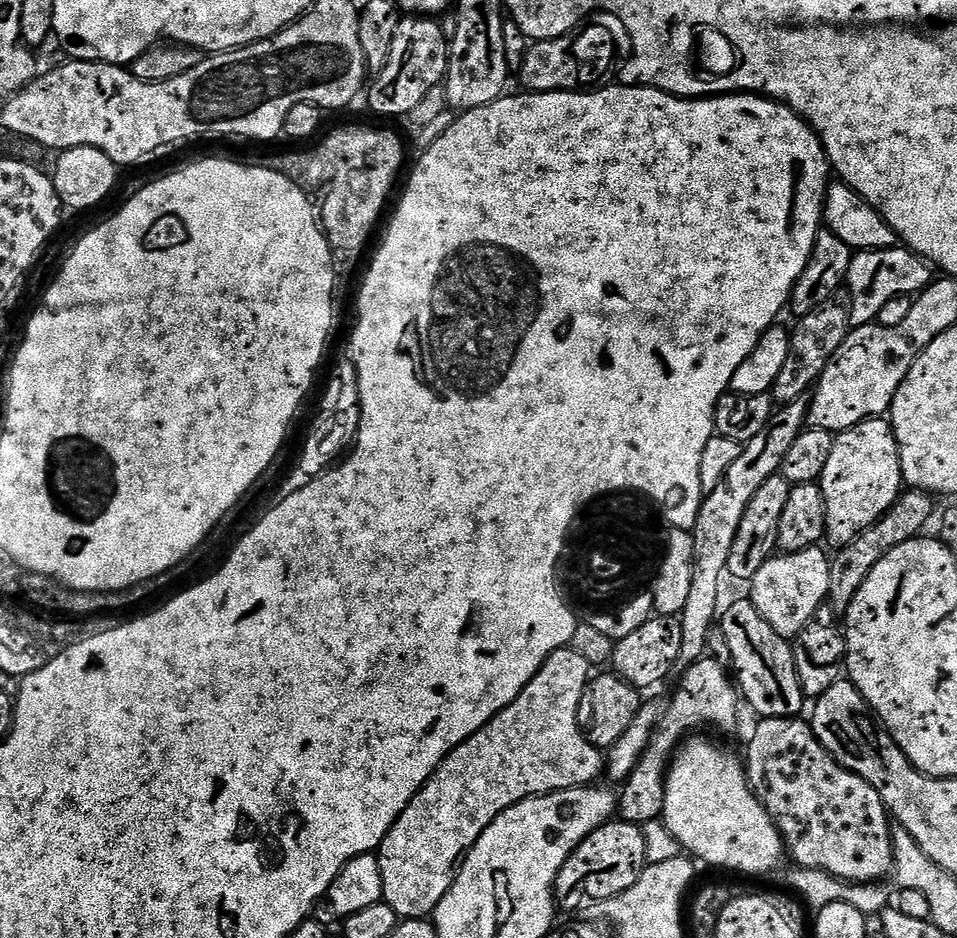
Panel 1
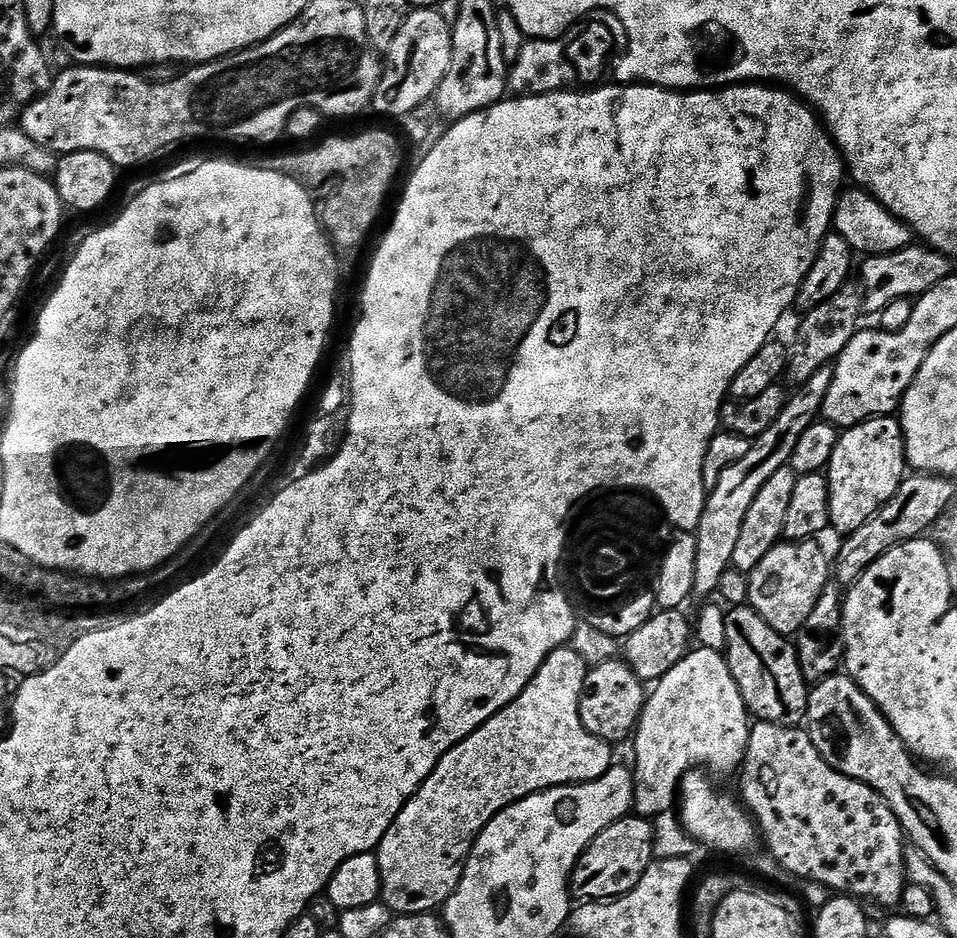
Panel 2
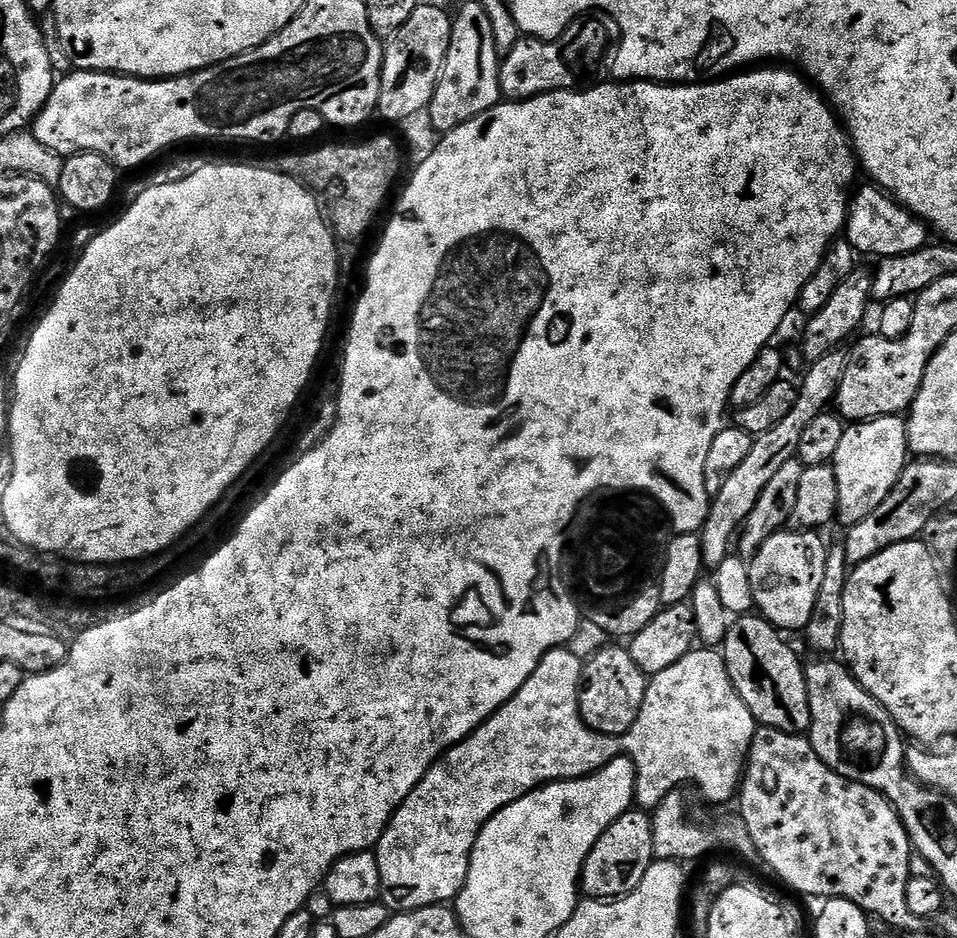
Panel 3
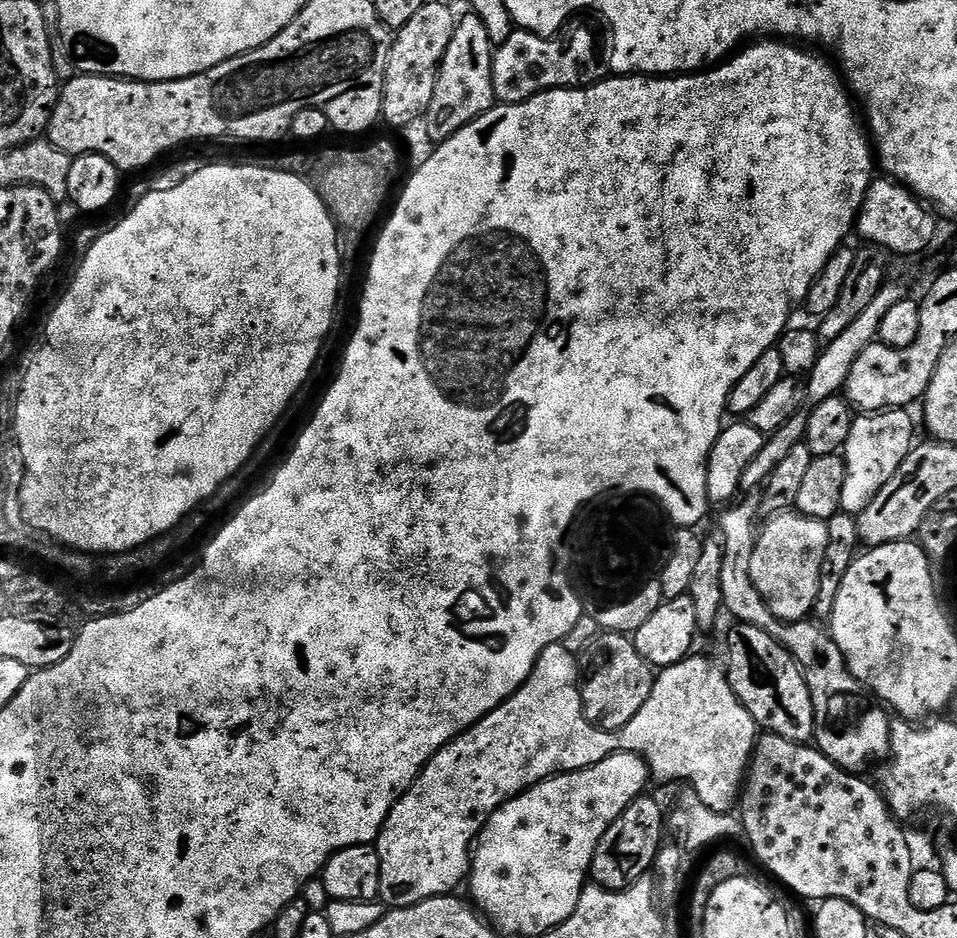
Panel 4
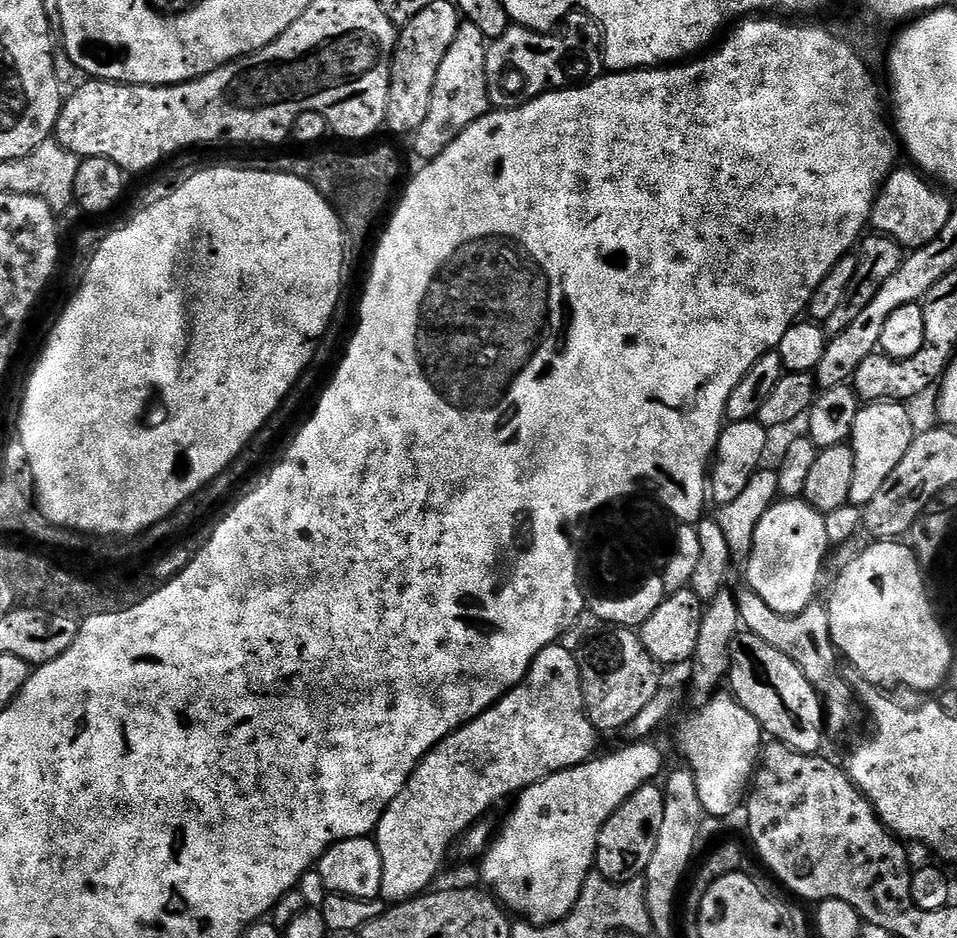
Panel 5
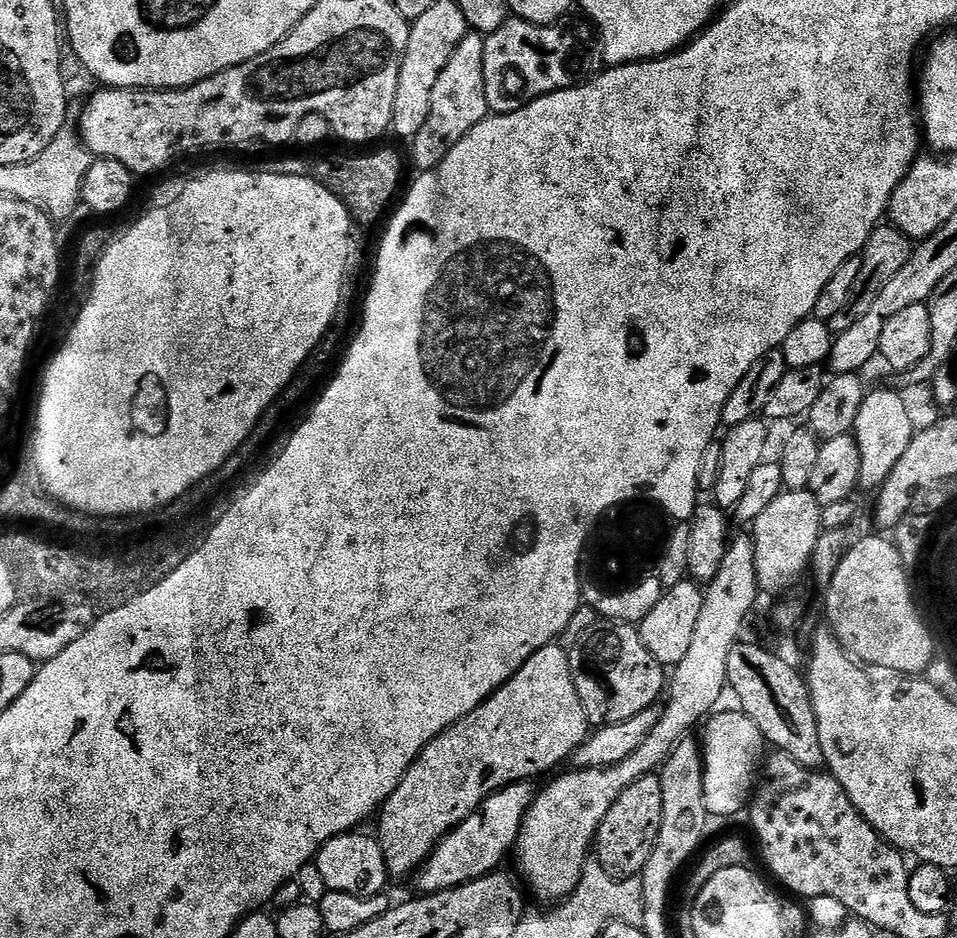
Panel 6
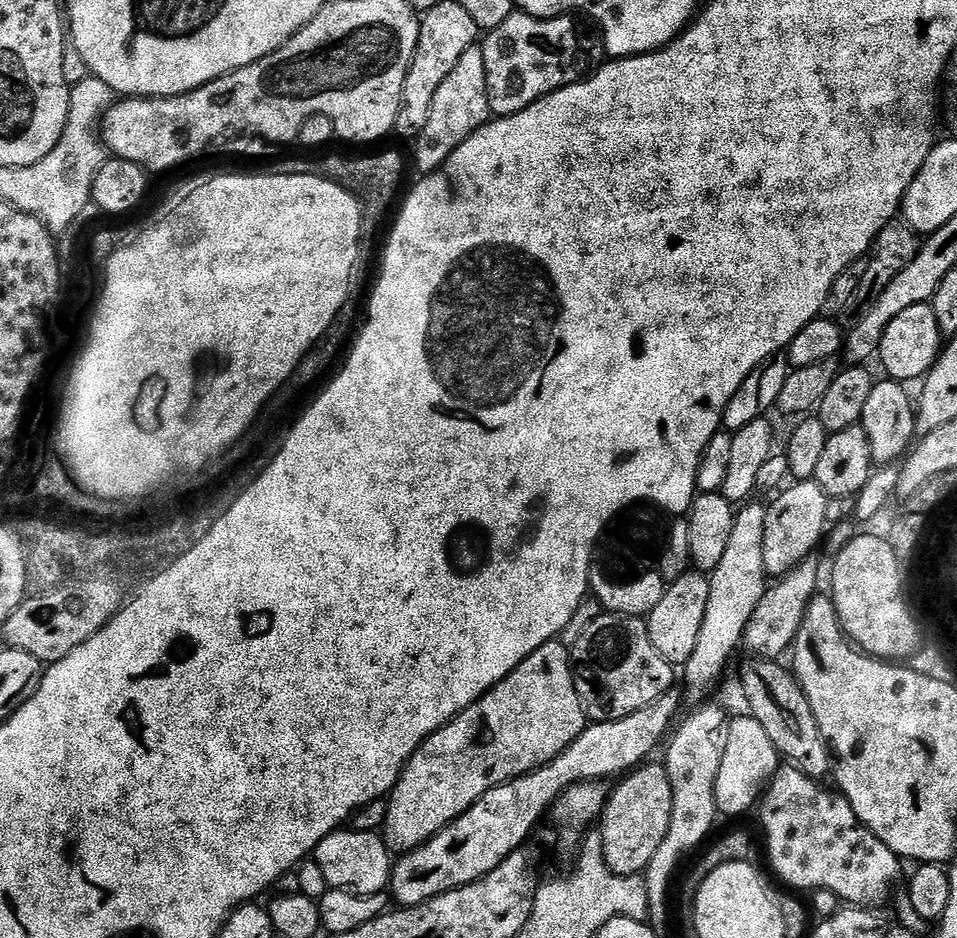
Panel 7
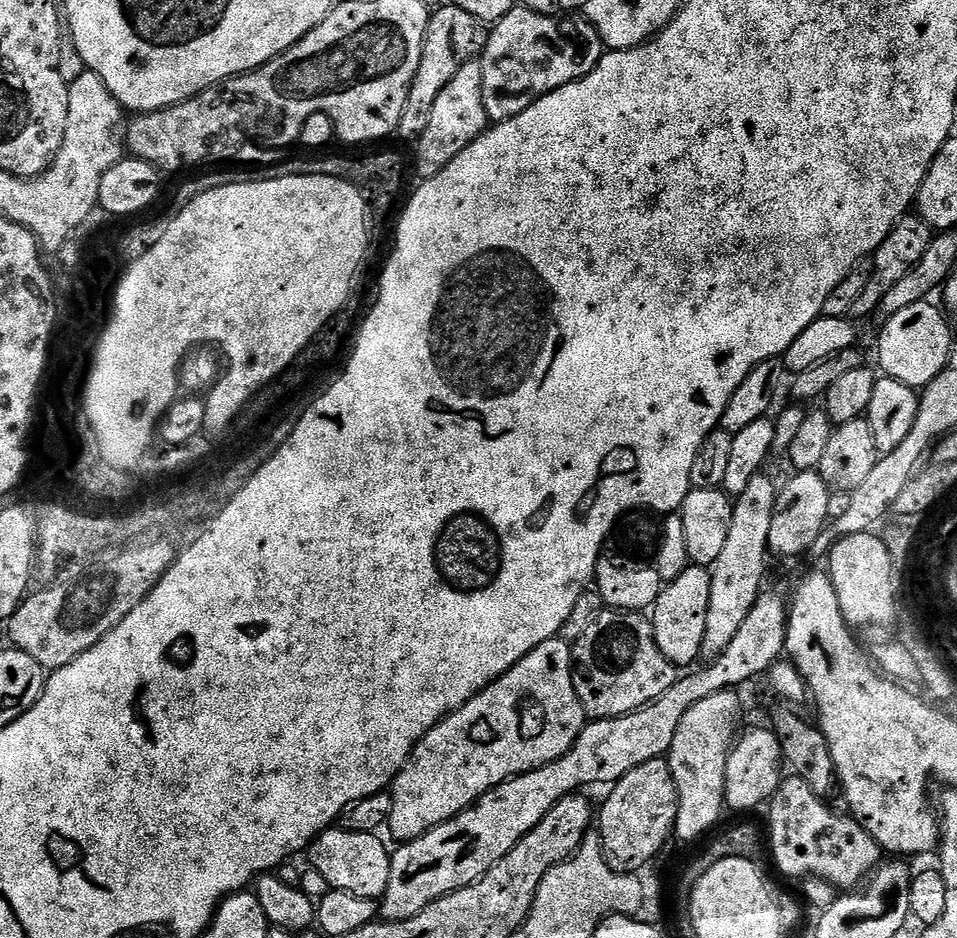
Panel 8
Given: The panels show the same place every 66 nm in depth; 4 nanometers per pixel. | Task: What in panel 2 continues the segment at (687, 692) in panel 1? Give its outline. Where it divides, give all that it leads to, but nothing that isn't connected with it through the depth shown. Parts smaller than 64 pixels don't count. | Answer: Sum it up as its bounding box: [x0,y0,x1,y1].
[632,647,752,819]

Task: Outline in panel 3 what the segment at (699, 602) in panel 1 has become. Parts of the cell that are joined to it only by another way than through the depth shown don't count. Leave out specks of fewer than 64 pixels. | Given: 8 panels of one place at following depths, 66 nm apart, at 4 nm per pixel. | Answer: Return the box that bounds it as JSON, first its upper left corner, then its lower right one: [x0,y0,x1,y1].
[698,350,849,570]

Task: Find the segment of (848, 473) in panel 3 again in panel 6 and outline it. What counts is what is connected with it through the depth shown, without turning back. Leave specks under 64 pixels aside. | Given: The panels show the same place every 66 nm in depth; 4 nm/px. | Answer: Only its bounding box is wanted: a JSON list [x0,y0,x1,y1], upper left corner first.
[854,388,914,490]

